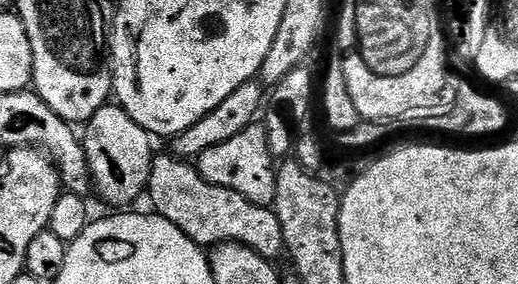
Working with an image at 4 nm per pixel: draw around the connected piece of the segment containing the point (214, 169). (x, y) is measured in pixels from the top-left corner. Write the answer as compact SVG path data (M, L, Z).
M254 123L246 127L246 131L238 131L234 139L226 139L226 143L210 147L210 151L202 151L202 155L195 158L194 164L202 179L206 179L206 183L238 191L238 195L250 199L250 203L271 206L276 200L278 165L268 146L268 133L263 124Z

